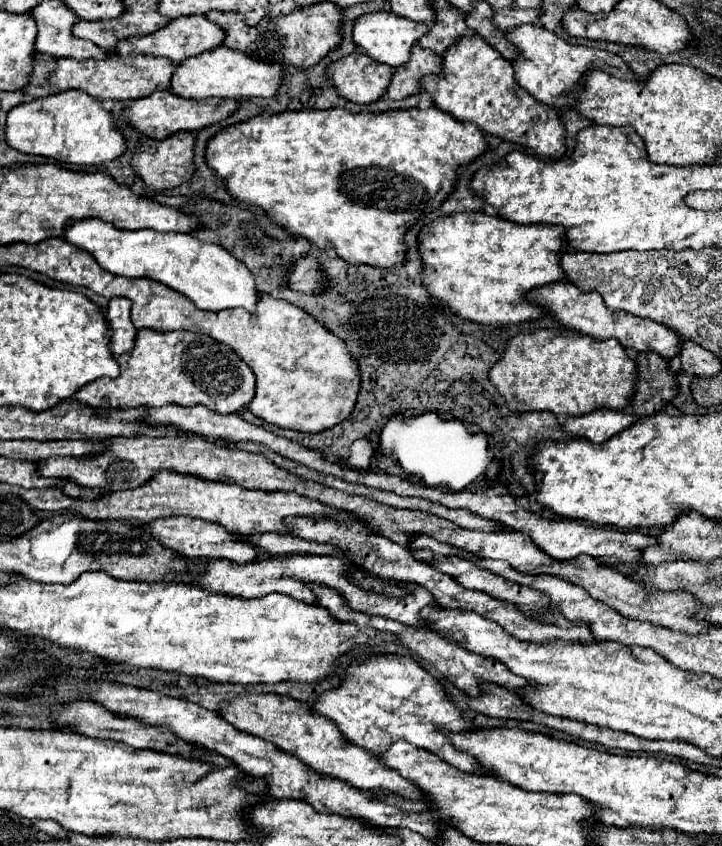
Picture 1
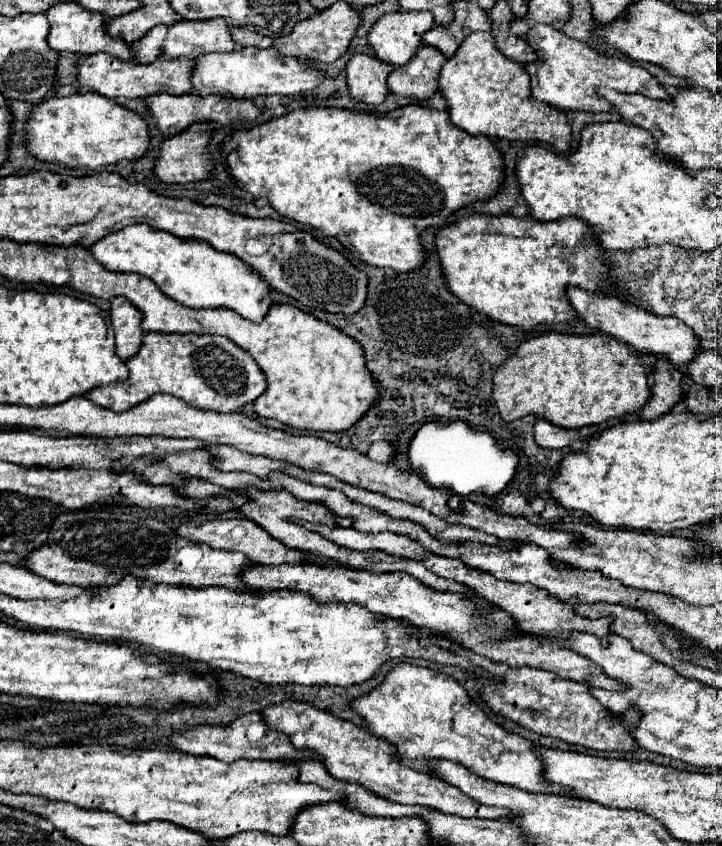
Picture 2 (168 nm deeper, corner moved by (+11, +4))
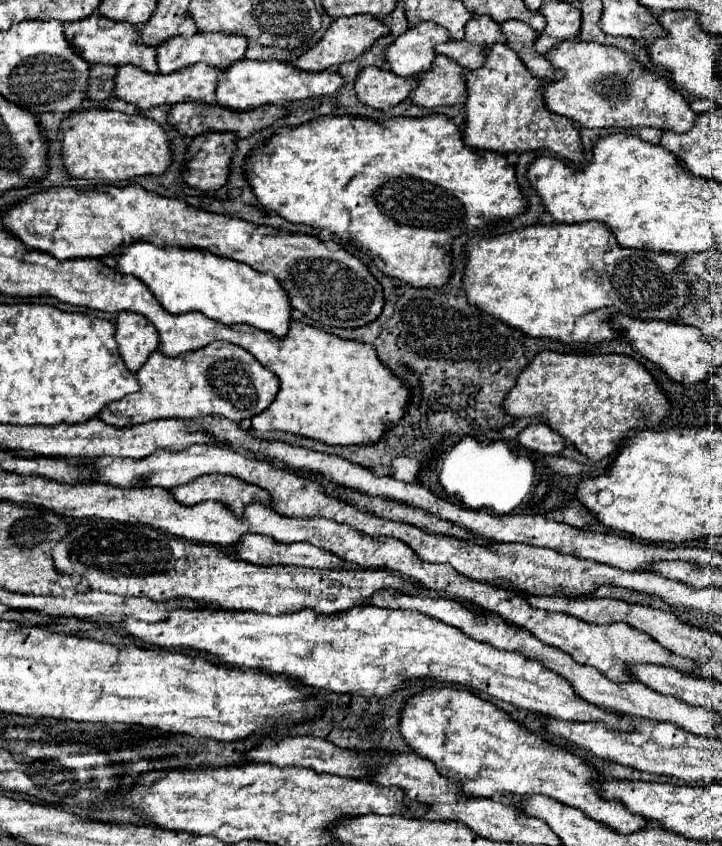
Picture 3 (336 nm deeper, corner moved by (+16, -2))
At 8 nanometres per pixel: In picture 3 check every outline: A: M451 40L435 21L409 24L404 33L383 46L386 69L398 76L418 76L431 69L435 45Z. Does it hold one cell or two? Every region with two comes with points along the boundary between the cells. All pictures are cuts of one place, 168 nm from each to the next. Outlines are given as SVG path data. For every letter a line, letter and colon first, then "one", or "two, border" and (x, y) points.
A: one

